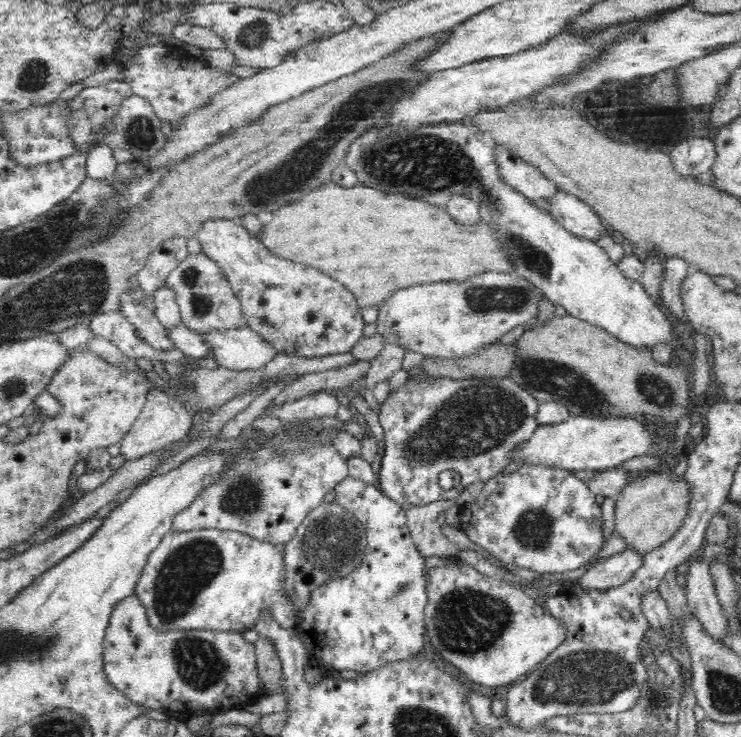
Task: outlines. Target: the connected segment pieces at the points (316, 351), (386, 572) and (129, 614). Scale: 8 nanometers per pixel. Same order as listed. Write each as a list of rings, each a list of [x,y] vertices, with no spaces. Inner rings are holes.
[[[210,220],[194,235],[208,255],[224,271],[233,292],[241,302],[241,310],[248,328],[257,332],[279,353],[306,358],[335,356],[350,353],[364,337],[366,320],[354,292],[342,281],[324,271],[302,262],[294,262],[270,251],[266,243],[246,230],[235,220]]]
[[[351,476],[346,478],[342,484],[338,485],[335,488],[335,492],[336,501],[338,501],[340,505],[344,505],[346,509],[352,511],[356,515],[356,518],[366,526],[366,552],[364,556],[362,556],[362,562],[360,562],[358,568],[355,568],[352,572],[346,573],[346,576],[342,576],[342,578],[334,578],[328,580],[328,582],[324,582],[324,584],[321,584],[312,592],[310,606],[308,606],[306,612],[300,612],[300,622],[298,622],[296,627],[298,627],[298,631],[300,631],[302,635],[302,641],[304,641],[306,647],[308,647],[310,662],[315,663],[316,666],[324,665],[324,667],[330,667],[339,672],[343,670],[356,670],[358,673],[370,672],[375,668],[380,668],[380,666],[386,664],[388,661],[400,660],[404,657],[419,653],[422,648],[424,648],[424,644],[426,644],[425,606],[428,596],[426,595],[425,589],[425,572],[423,572],[424,557],[420,556],[420,553],[414,546],[412,535],[409,532],[410,527],[407,525],[405,508],[402,507],[402,503],[398,503],[398,501],[388,497],[388,495],[384,494],[382,490],[376,488],[376,486],[368,485]]]
[[[132,596],[128,599],[122,600],[122,602],[117,604],[114,612],[111,614],[110,622],[108,628],[105,630],[104,637],[104,667],[106,667],[106,674],[108,675],[108,680],[116,687],[118,690],[123,692],[123,695],[137,704],[137,706],[154,708],[156,710],[164,711],[170,716],[178,716],[179,718],[191,717],[192,714],[197,709],[208,710],[210,713],[219,709],[222,705],[229,705],[234,703],[234,705],[239,706],[239,708],[244,708],[246,704],[254,702],[260,697],[258,684],[258,673],[257,673],[257,662],[256,662],[256,649],[254,644],[248,644],[242,633],[238,632],[218,632],[212,631],[210,629],[160,629],[156,625],[152,625],[150,617],[148,617],[148,609],[146,605],[139,600],[138,596]]]

